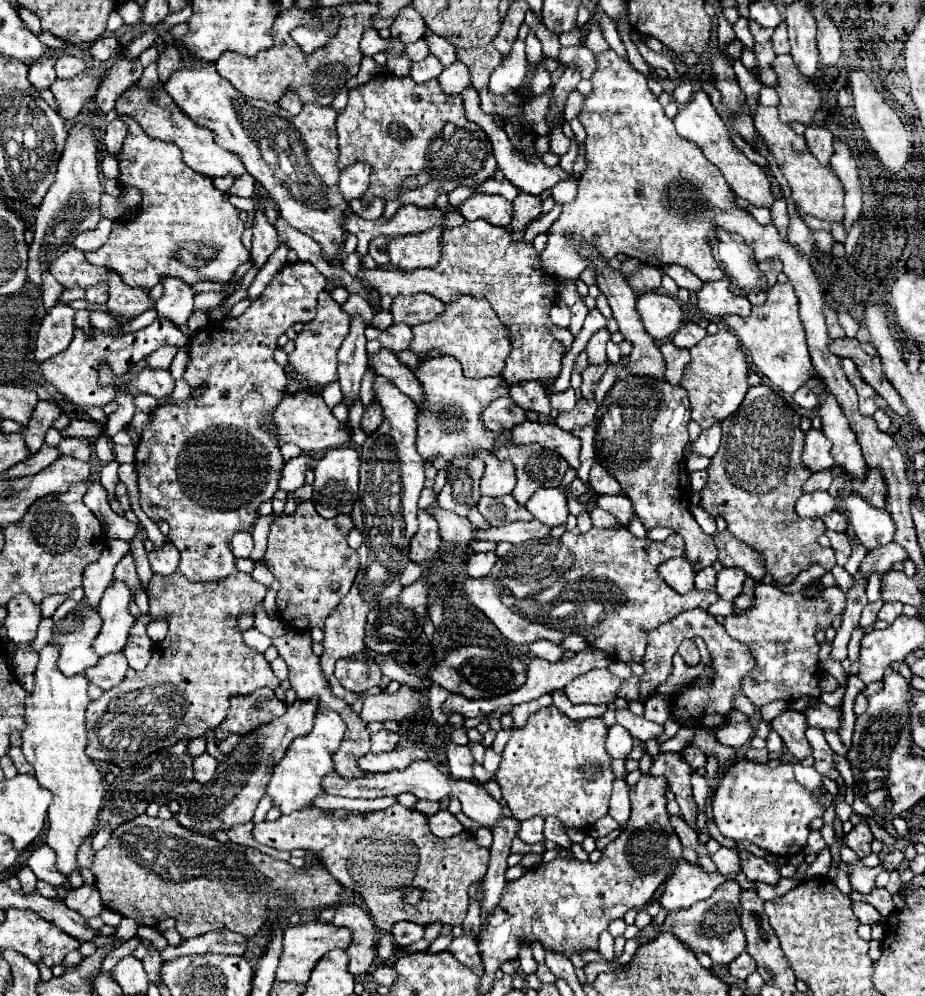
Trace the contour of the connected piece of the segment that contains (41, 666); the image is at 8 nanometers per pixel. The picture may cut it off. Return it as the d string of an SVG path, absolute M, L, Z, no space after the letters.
M44 646L40 650L40 660L36 666L36 686L32 694L28 696L28 710L26 710L26 724L28 728L22 732L22 752L26 760L34 766L36 770L36 780L40 786L46 786L52 792L52 802L48 808L48 834L46 834L46 844L56 850L58 860L56 868L64 874L70 876L74 870L80 870L80 864L76 860L78 848L86 838L94 834L96 822L98 822L98 812L102 810L102 800L104 800L104 782L100 776L100 770L94 766L94 762L84 754L86 748L86 730L84 730L84 712L90 702L86 688L88 680L82 674L76 676L66 676L58 670L56 666L58 660L58 648L54 646Z

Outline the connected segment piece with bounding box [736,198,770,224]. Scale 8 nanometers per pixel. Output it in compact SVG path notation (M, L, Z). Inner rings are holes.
M736 198L736 202L738 202L738 206L742 206L742 208L746 208L748 212L752 212L752 216L760 222L760 224L768 224L770 222L770 210L766 210L766 208L756 208L756 206L750 206L748 202L744 202L742 198Z

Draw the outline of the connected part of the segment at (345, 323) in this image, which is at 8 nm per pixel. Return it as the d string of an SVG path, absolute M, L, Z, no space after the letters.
M328 290L320 292L316 318L310 320L308 324L304 324L304 330L298 334L298 340L296 340L296 350L292 354L288 354L288 366L292 372L298 374L300 382L288 382L286 394L296 394L296 392L320 394L324 386L338 380L336 352L338 352L340 344L344 342L348 328L350 328L350 316L344 312L344 308L336 300L332 300Z

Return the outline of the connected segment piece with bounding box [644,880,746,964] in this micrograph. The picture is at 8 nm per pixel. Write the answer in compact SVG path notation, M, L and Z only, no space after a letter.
M726 880L720 888L714 890L714 894L708 900L692 904L692 908L682 912L672 912L666 916L662 926L646 926L644 936L654 936L656 932L672 932L676 934L684 944L688 944L694 952L704 950L714 962L730 964L734 958L738 958L744 948L744 932L740 928L740 884L736 880Z

